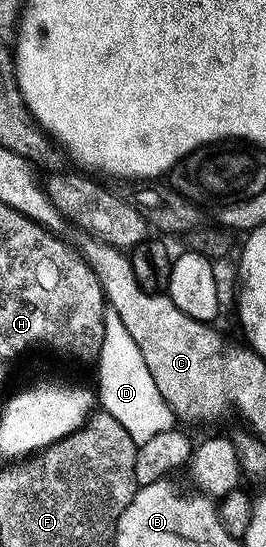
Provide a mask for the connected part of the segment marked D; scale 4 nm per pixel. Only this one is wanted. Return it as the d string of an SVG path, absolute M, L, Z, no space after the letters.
M107 309L105 314L104 343L96 359L98 386L96 396L101 409L116 417L124 430L138 445L147 442L155 434L164 432L175 425L176 419L167 402L160 396L160 390L140 353L140 348L128 334L123 321L116 312Z

